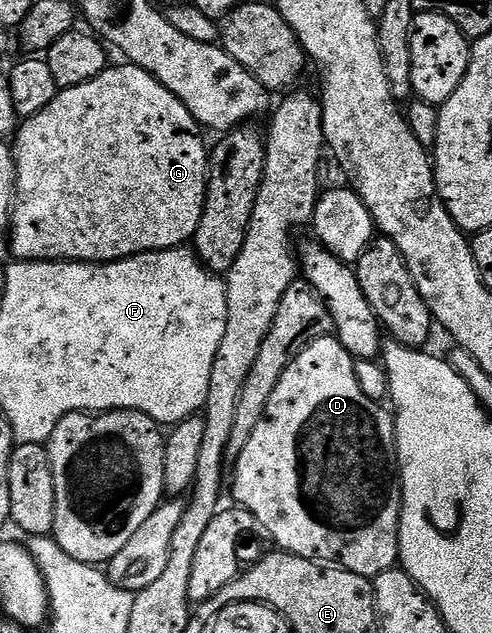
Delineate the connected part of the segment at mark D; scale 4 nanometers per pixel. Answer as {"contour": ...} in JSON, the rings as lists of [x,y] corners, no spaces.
{"contour":[[[335,336],[319,337],[310,343],[282,371],[282,379],[278,379],[278,387],[274,387],[274,395],[270,395],[270,403],[264,412],[262,423],[254,427],[254,435],[250,435],[250,443],[242,447],[242,455],[234,463],[236,469],[230,473],[230,497],[241,509],[249,509],[254,515],[257,526],[272,536],[277,550],[293,553],[302,559],[322,561],[329,565],[339,565],[342,569],[354,571],[354,575],[374,579],[382,571],[397,568],[400,559],[400,486],[398,484],[398,462],[396,460],[396,422],[393,414],[379,401],[366,399],[362,395],[362,387],[358,387],[356,361],[352,354],[342,347]]]}

